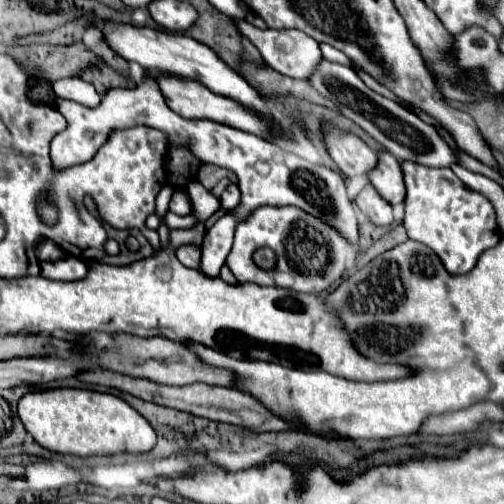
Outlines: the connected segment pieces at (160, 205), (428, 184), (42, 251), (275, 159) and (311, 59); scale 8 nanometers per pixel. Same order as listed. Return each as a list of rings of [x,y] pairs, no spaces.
[[[167,183],[162,187],[156,197],[156,209],[155,212],[159,217],[163,217],[164,214],[169,210],[169,202],[171,200],[174,188],[171,184]]]
[[[402,162],[406,182],[406,218],[404,228],[410,240],[432,248],[450,274],[466,274],[474,268],[480,254],[500,242],[496,214],[480,192],[470,190],[450,168],[428,168],[414,162]]]
[[[42,240],[36,246],[36,254],[38,254],[40,260],[46,260],[46,262],[54,262],[54,260],[64,258],[64,252],[52,240]]]
[[[144,72],[142,80],[134,88],[110,88],[98,108],[86,108],[82,104],[76,104],[72,100],[56,100],[56,110],[68,120],[68,128],[60,132],[52,140],[52,150],[50,158],[54,168],[68,168],[74,164],[88,162],[98,148],[108,140],[108,136],[114,130],[126,130],[134,126],[150,126],[150,128],[160,128],[170,136],[170,146],[188,146],[192,154],[196,154],[202,162],[206,164],[216,164],[232,170],[238,176],[238,186],[242,192],[242,204],[222,216],[204,236],[202,242],[202,258],[200,258],[200,272],[206,274],[208,278],[216,278],[230,248],[232,248],[232,238],[234,238],[234,228],[244,214],[256,210],[256,206],[296,206],[312,216],[318,216],[322,222],[332,226],[342,238],[346,238],[352,246],[358,242],[358,218],[354,212],[354,206],[350,198],[346,196],[346,186],[344,178],[326,168],[312,164],[294,152],[286,150],[284,146],[276,142],[262,140],[258,136],[252,136],[248,132],[210,122],[210,120],[186,120],[172,112],[164,96],[160,92],[156,74]]]
[[[234,18],[234,24],[236,24],[238,32],[242,36],[246,36],[260,50],[264,62],[270,68],[274,68],[276,72],[284,74],[284,76],[290,76],[290,78],[308,78],[308,74],[312,74],[312,70],[316,68],[316,64],[322,58],[322,54],[320,54],[318,48],[310,50],[310,46],[318,46],[318,42],[314,38],[308,38],[308,34],[304,34],[300,30],[272,30],[272,28],[260,30],[260,28],[254,28],[252,24],[248,24],[246,20],[240,20],[240,18]]]

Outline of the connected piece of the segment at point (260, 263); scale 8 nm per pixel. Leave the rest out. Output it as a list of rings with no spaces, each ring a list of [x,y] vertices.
[[[260,248],[260,250],[256,250],[254,256],[252,256],[252,260],[254,260],[254,264],[256,264],[258,268],[262,268],[262,270],[272,270],[272,268],[276,266],[276,254],[274,254],[270,248]]]

